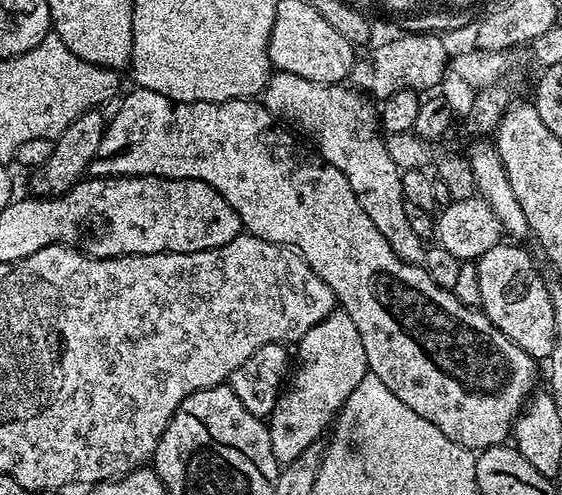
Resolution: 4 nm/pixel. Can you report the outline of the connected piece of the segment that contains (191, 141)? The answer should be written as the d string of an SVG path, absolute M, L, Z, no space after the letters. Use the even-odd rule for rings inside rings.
M136 86L133 89L133 92L126 93L127 91L125 91L123 93L123 96L125 95L124 101L122 101L122 96L119 103L115 105L115 107L117 106L116 113L110 116L110 119L105 123L102 142L98 142L98 154L92 159L87 170L89 177L164 176L168 180L206 182L206 186L218 190L218 194L222 194L222 198L226 198L226 202L230 202L234 214L238 214L243 231L247 235L257 236L271 244L296 249L301 258L310 266L312 275L322 278L322 282L326 282L330 286L330 290L336 295L337 305L343 312L350 314L350 318L354 318L354 326L358 326L358 334L362 334L362 347L366 349L368 371L373 372L378 378L382 378L382 382L386 382L386 386L390 386L390 390L394 390L394 394L398 394L398 399L406 402L406 406L410 406L410 410L414 410L414 414L422 414L422 418L426 418L426 422L434 422L434 426L438 426L438 430L442 430L442 434L446 434L446 438L450 438L450 442L458 442L464 448L483 450L493 448L495 444L505 443L509 439L507 436L512 432L512 423L515 422L520 407L526 404L529 397L537 391L536 368L538 368L538 362L530 354L526 354L526 350L522 350L522 346L510 342L510 338L506 338L506 334L502 334L502 330L498 330L498 326L494 326L494 322L490 322L490 318L480 308L471 308L458 302L454 293L447 288L438 286L438 282L434 282L434 278L430 278L430 274L426 274L424 267L403 261L391 249L386 238L375 229L374 222L370 220L369 215L356 201L354 190L341 170L328 164L319 155L311 152L311 156L290 133L283 132L282 129L284 128L264 108L259 99L245 98L228 100L227 102L182 104L179 100L171 100L166 98L166 94L158 94L149 88Z

